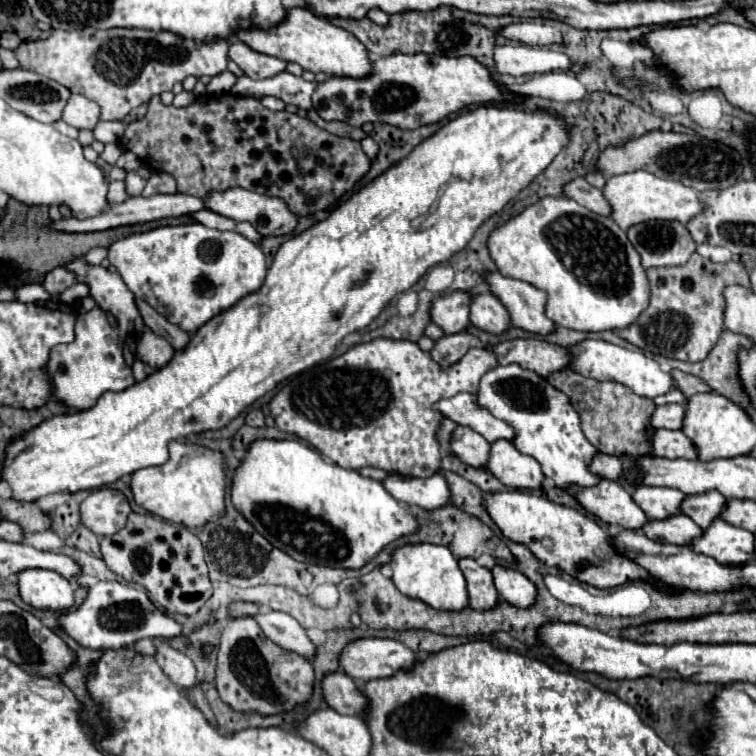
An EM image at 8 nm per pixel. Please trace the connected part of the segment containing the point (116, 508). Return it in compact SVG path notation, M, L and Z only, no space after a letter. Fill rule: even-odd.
M106 487L86 497L80 505L80 513L82 523L92 533L96 533L98 537L108 537L126 525L132 509L122 491Z

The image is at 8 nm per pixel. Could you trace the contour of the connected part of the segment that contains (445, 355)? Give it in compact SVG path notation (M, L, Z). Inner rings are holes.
M454 333L436 341L436 349L432 351L432 357L442 367L450 367L452 363L460 361L470 347L490 347L490 345L484 345L478 337L470 333Z

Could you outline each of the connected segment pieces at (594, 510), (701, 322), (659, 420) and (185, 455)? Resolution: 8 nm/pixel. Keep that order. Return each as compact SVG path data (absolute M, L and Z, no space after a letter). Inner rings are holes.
M604 481L596 487L586 487L584 491L580 491L580 487L574 487L572 493L586 511L608 525L640 531L642 525L650 521L648 515L618 481Z
M698 253L692 255L692 259L686 265L650 267L646 273L652 287L652 303L648 311L644 311L644 315L640 315L640 319L632 327L616 333L628 343L654 355L690 363L704 361L724 331L724 289L728 285L742 285L750 289L748 273L736 261L704 261L704 257L700 257Z
M676 403L656 407L656 411L652 415L652 427L656 427L656 429L682 429L684 413L686 413L686 407L676 405Z
M172 441L170 443L170 459L160 465L160 467L146 467L146 469L140 469L132 475L132 493L134 493L134 501L144 507L146 511L166 519L166 521L174 521L174 523L184 523L186 527L202 527L206 525L208 521L212 521L214 517L220 519L224 517L226 509L224 509L224 503L226 503L226 485L228 485L228 479L226 479L226 461L224 461L224 455L220 451L212 451L208 447L202 447L202 445L190 445L190 443L178 443L178 441Z

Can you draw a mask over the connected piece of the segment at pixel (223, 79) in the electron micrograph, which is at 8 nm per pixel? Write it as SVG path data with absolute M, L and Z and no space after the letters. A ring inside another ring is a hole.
M224 71L220 75L216 75L210 83L208 83L208 93L210 95L224 95L230 91L230 87L236 83L236 77L230 71Z

